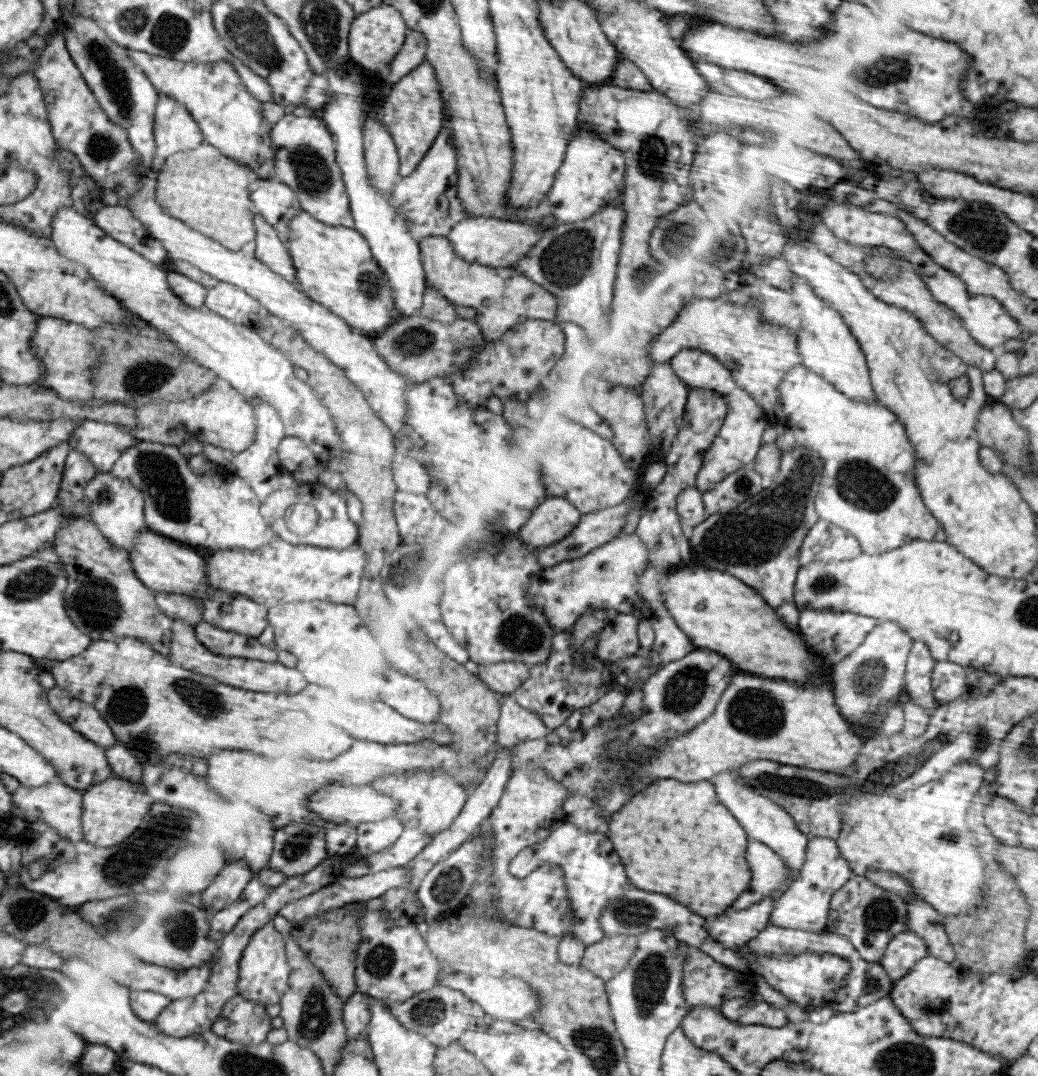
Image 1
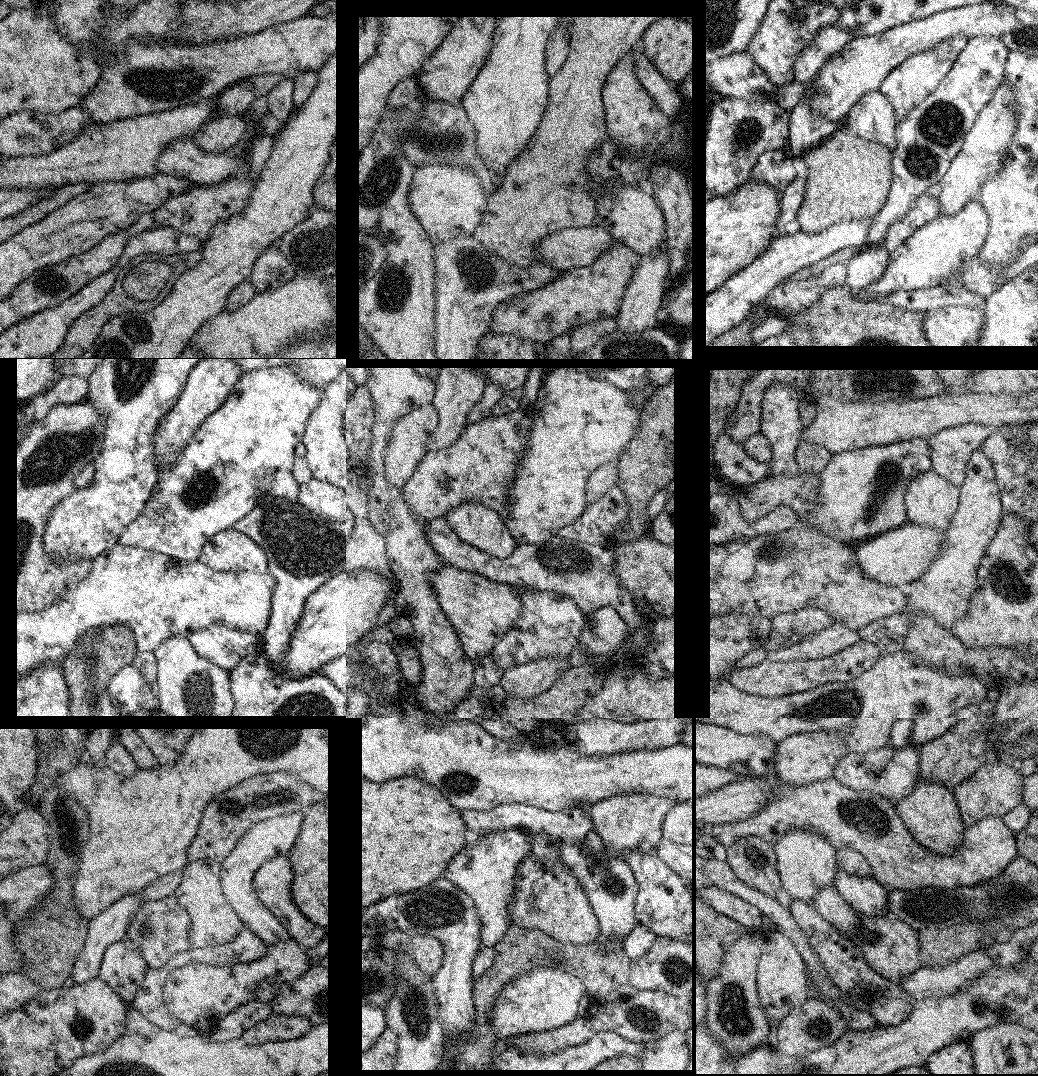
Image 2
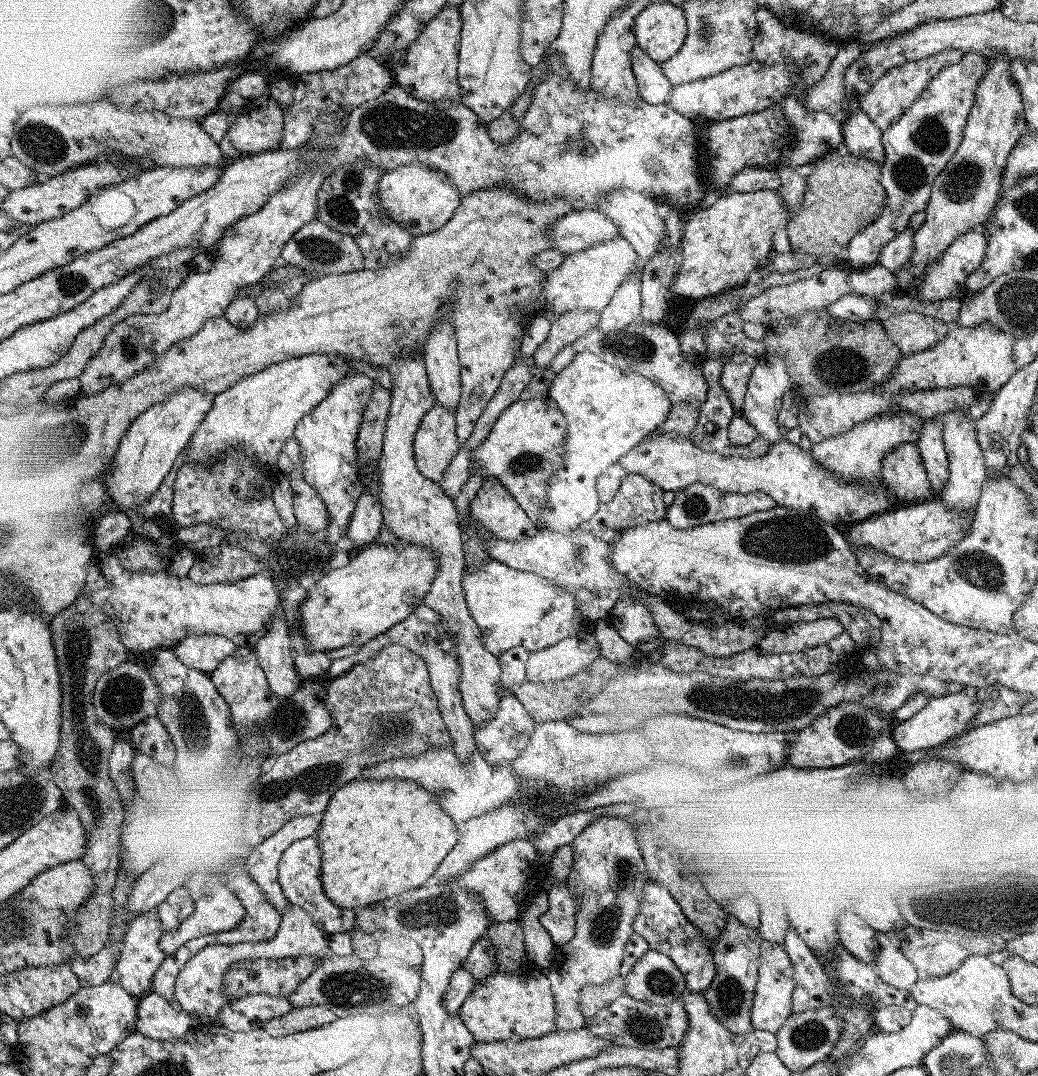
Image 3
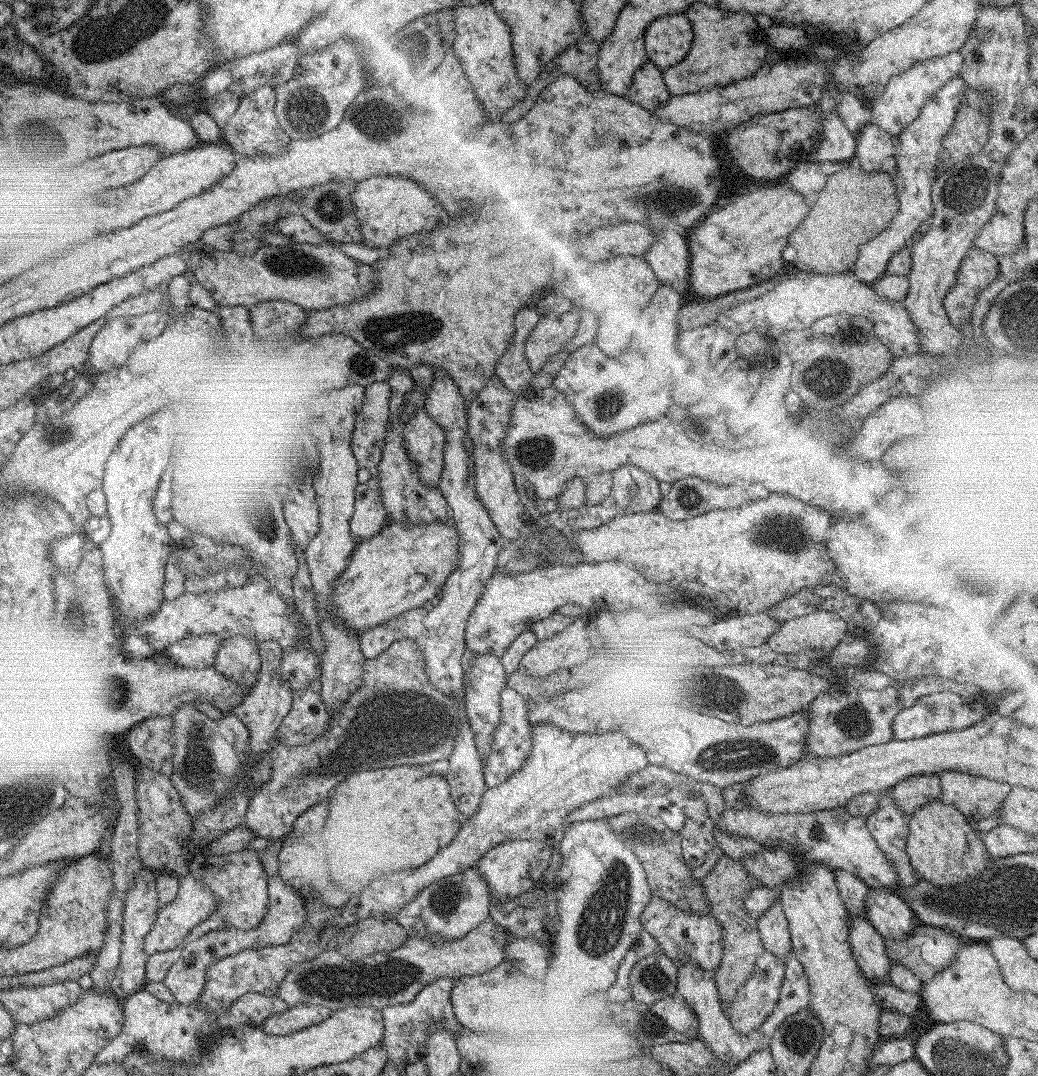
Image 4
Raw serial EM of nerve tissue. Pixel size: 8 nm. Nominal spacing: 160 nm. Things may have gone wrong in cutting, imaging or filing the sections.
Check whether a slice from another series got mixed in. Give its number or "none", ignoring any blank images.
none

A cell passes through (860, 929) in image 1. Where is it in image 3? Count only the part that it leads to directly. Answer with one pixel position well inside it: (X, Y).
(175, 910)

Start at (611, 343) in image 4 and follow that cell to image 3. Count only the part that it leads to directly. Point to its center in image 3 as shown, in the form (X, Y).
(625, 308)

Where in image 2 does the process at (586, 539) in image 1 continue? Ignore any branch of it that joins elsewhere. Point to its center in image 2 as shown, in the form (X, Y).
(584, 574)

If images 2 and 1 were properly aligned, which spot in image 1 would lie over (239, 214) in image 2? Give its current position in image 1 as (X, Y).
(794, 207)

